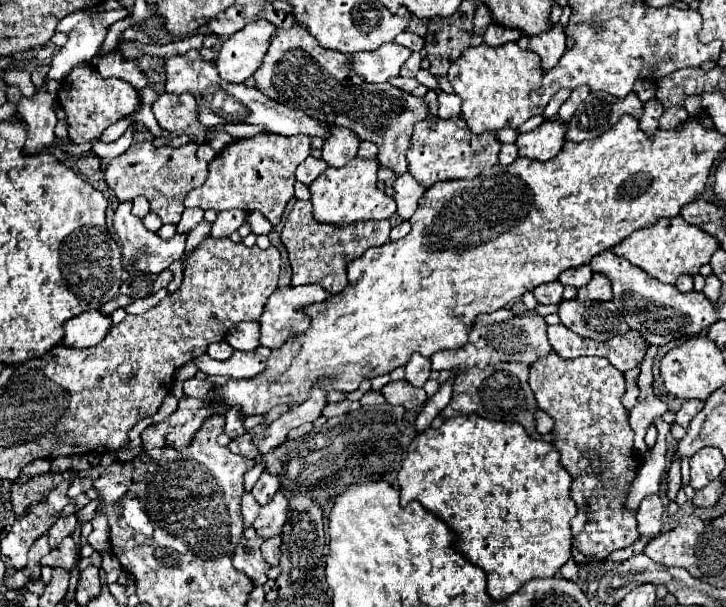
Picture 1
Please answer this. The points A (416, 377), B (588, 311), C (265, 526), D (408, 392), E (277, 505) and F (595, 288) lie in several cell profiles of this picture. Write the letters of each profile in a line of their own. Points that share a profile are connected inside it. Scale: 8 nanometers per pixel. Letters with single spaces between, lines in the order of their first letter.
A
B
C E
D
F

